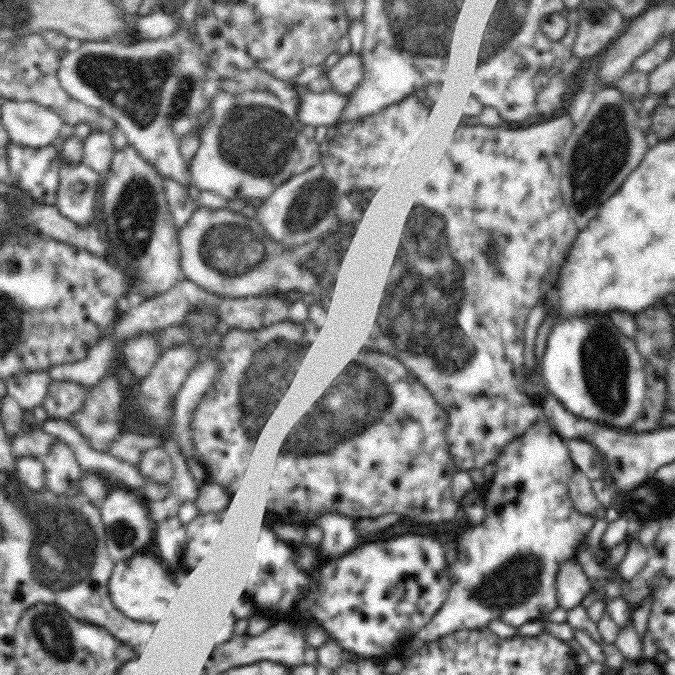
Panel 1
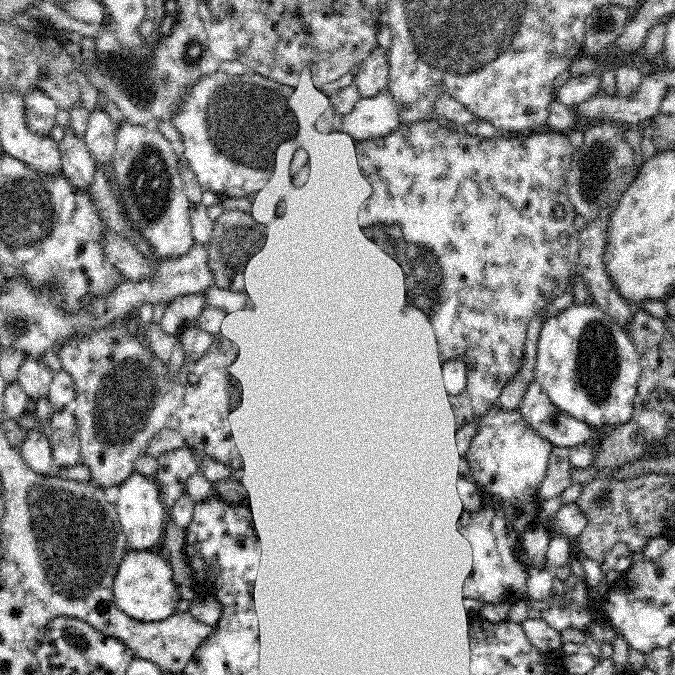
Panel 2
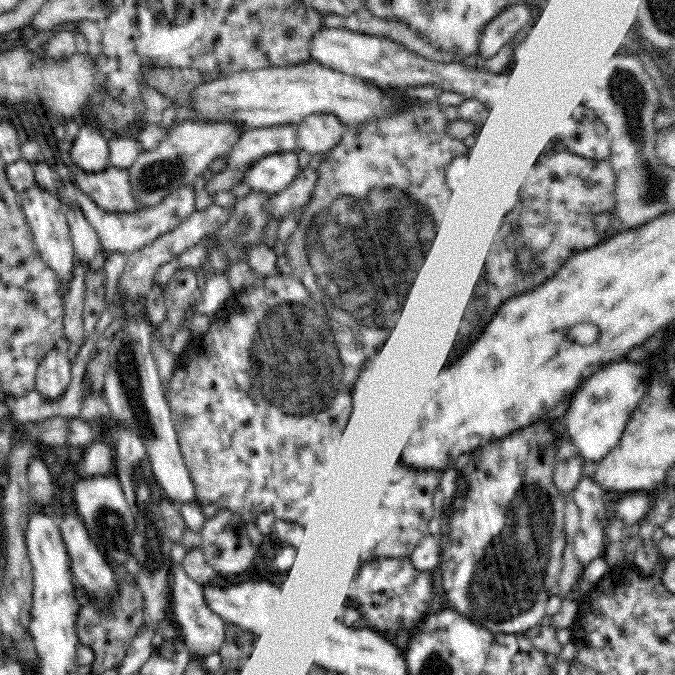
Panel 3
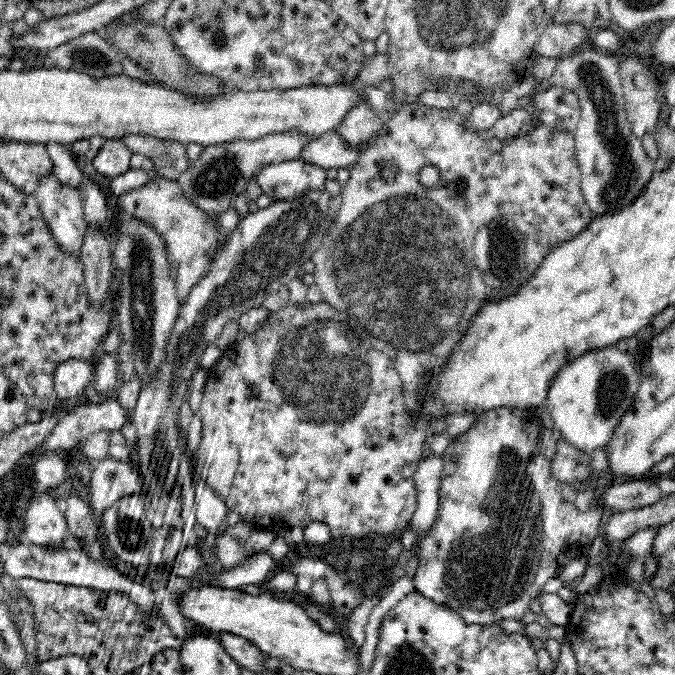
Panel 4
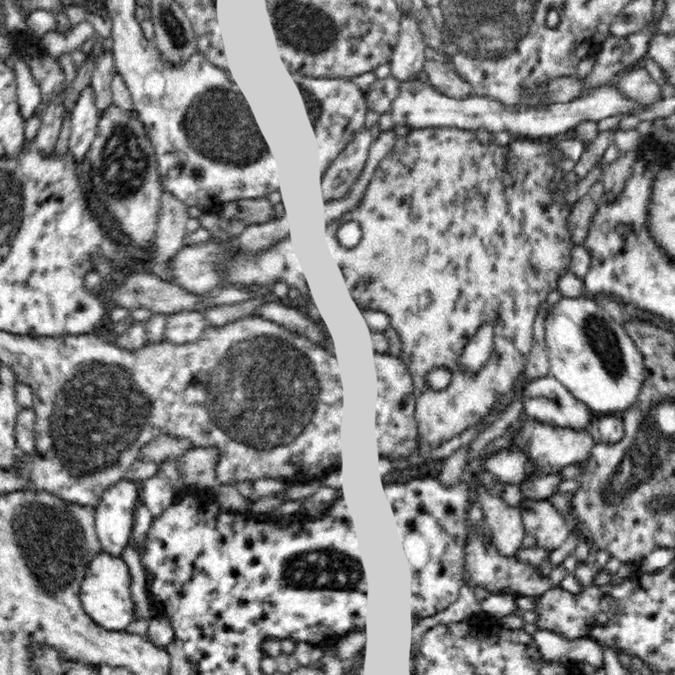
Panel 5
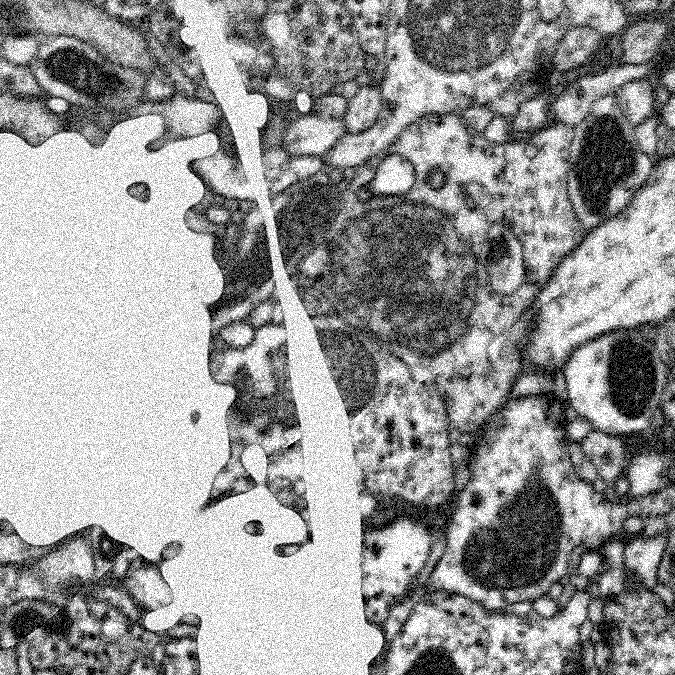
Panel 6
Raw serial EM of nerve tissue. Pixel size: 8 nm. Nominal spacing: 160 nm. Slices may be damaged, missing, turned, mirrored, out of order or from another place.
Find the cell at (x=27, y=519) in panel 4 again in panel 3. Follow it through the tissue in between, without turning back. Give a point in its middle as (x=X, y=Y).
(x=54, y=611)

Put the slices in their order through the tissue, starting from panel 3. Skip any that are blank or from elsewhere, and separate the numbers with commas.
3, 4, 6, 1, 2, 5

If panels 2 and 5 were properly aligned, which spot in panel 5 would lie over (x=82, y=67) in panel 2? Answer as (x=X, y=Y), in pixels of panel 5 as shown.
(x=77, y=68)

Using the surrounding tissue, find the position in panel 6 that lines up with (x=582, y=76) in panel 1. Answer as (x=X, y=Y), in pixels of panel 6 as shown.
(x=576, y=88)

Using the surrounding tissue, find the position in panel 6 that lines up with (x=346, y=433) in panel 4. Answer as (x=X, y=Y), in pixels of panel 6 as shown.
(x=377, y=421)

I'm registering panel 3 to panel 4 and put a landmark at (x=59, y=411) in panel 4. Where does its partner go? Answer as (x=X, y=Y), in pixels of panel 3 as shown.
(x=34, y=399)

